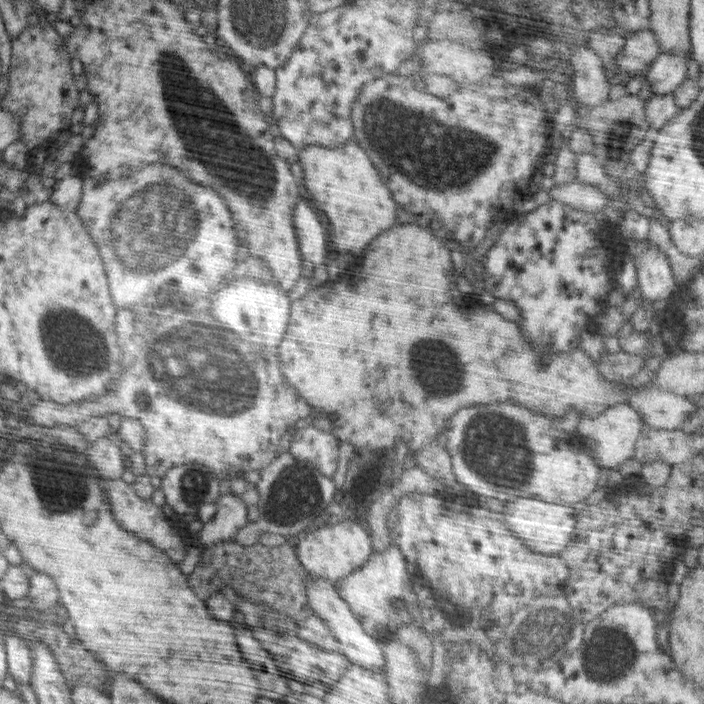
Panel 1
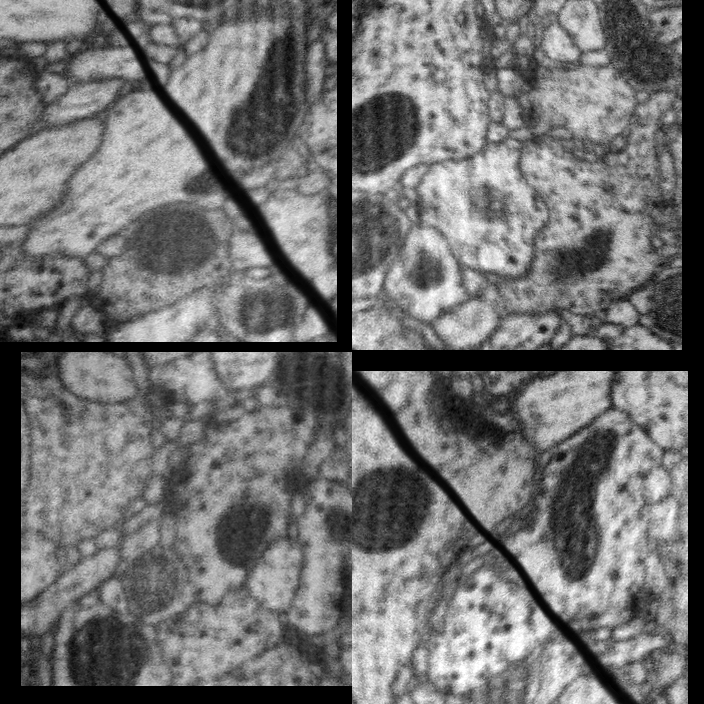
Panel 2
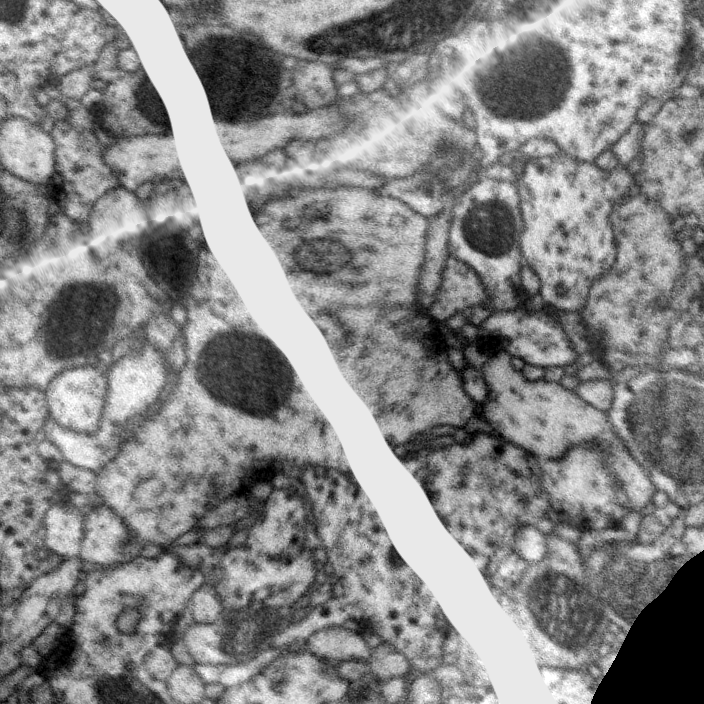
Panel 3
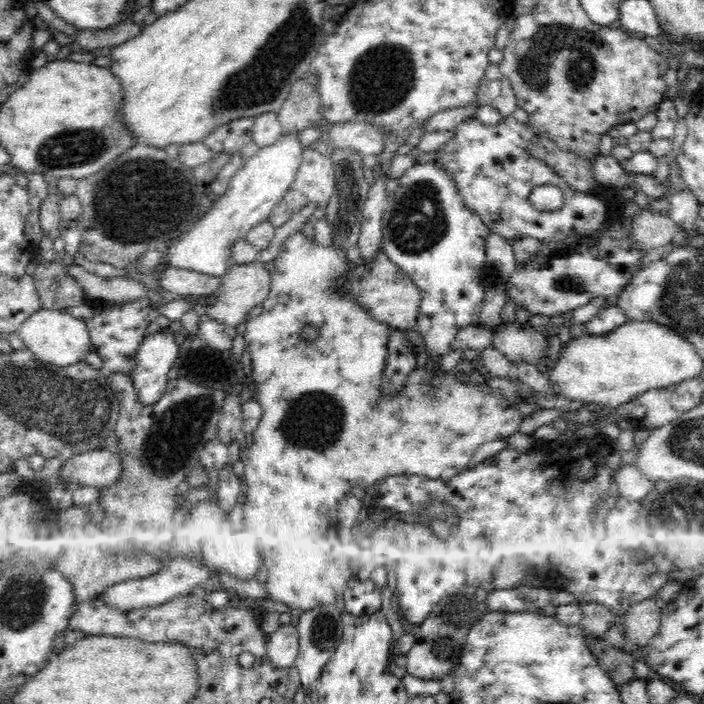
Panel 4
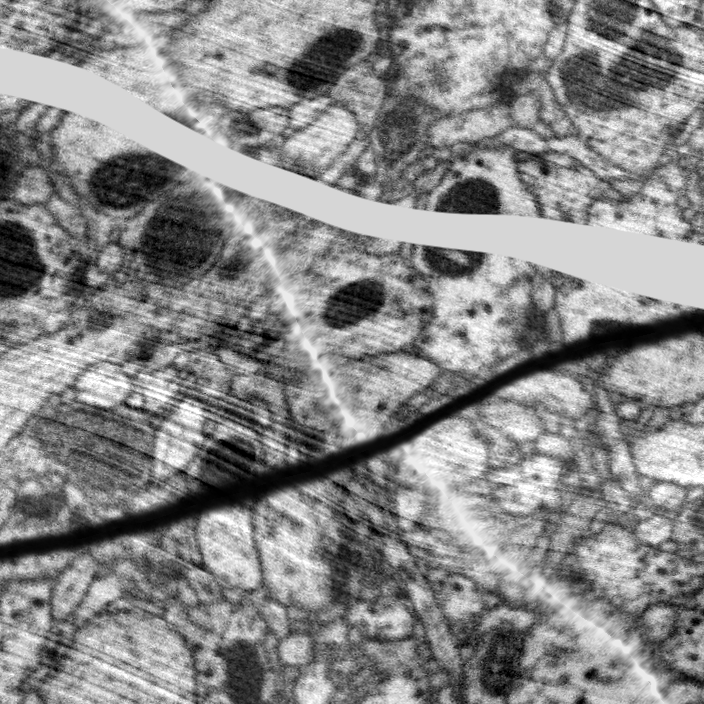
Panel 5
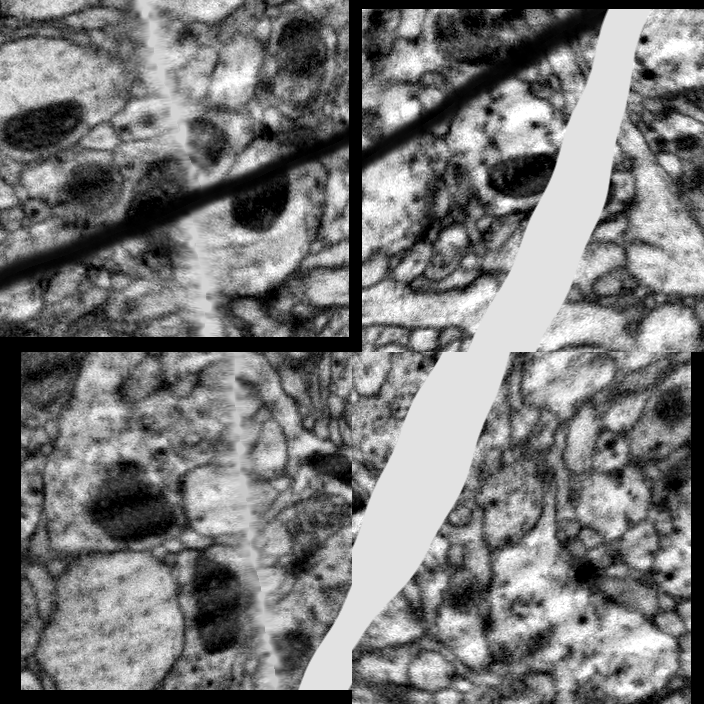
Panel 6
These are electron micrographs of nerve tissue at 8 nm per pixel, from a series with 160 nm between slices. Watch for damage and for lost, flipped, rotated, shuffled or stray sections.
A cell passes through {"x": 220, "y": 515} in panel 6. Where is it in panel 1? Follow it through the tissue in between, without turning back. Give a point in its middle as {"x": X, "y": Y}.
{"x": 547, "y": 526}

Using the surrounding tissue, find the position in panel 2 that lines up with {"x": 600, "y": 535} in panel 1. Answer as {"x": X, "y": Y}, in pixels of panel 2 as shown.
{"x": 250, "y": 634}

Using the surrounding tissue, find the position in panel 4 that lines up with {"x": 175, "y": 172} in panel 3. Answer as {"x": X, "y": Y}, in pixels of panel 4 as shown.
{"x": 185, "y": 275}

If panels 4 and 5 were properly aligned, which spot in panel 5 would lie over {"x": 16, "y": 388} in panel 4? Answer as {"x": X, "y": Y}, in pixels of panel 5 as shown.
{"x": 45, "y": 423}

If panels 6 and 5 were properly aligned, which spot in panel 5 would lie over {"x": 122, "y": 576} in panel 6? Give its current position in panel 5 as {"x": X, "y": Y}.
{"x": 152, "y": 632}

